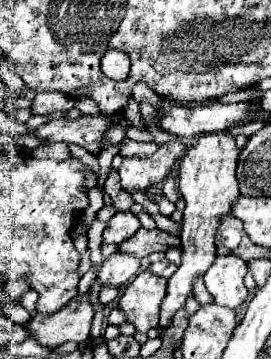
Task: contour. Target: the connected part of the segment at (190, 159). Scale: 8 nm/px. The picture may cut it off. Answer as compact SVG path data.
M223 130L223 132L211 132L199 136L191 146L185 150L185 154L179 158L179 192L185 198L185 210L183 210L183 228L181 228L181 250L183 250L183 262L179 270L169 278L167 296L161 304L161 326L167 326L175 312L185 304L185 300L191 294L191 284L197 276L205 274L205 270L215 260L215 232L221 220L221 214L231 212L233 200L239 196L237 190L237 178L235 178L235 166L237 166L239 150L235 146L235 138Z

